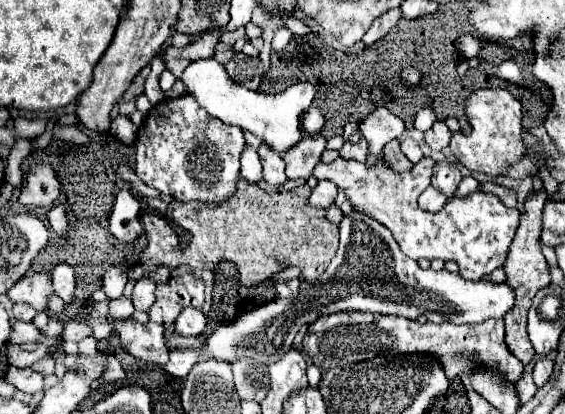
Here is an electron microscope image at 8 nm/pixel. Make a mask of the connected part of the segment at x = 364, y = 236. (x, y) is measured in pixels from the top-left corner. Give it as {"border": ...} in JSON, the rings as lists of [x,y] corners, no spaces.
{"border":[[[352,211],[350,215],[346,215],[340,223],[340,247],[336,257],[332,259],[332,263],[328,265],[328,271],[318,279],[318,281],[302,281],[300,283],[300,293],[298,295],[290,295],[288,299],[274,299],[270,303],[264,303],[258,309],[246,309],[246,311],[238,311],[236,319],[232,319],[232,323],[224,323],[220,327],[216,327],[216,331],[212,333],[212,337],[204,343],[204,351],[210,357],[216,357],[220,361],[238,361],[242,357],[250,357],[262,363],[274,363],[278,361],[282,355],[286,355],[286,351],[292,349],[292,341],[298,333],[298,329],[304,323],[312,323],[318,313],[338,313],[338,311],[370,311],[374,315],[400,315],[406,319],[416,319],[420,315],[426,315],[428,321],[434,323],[442,323],[442,321],[450,321],[450,323],[480,323],[482,319],[490,319],[490,317],[504,317],[506,311],[510,311],[514,305],[514,293],[510,291],[510,287],[506,287],[506,283],[490,283],[490,281],[468,281],[464,279],[460,273],[448,273],[446,269],[442,271],[434,271],[434,269],[426,269],[422,271],[418,267],[418,263],[410,257],[406,257],[398,243],[394,241],[392,233],[378,221],[374,221],[372,217],[368,217],[362,211]]]}

